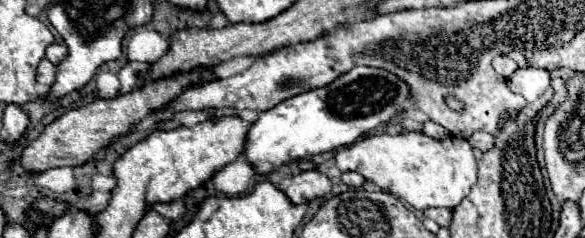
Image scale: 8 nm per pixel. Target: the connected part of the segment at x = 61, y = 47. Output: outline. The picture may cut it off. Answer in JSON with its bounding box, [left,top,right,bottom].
[47,44,67,66]

